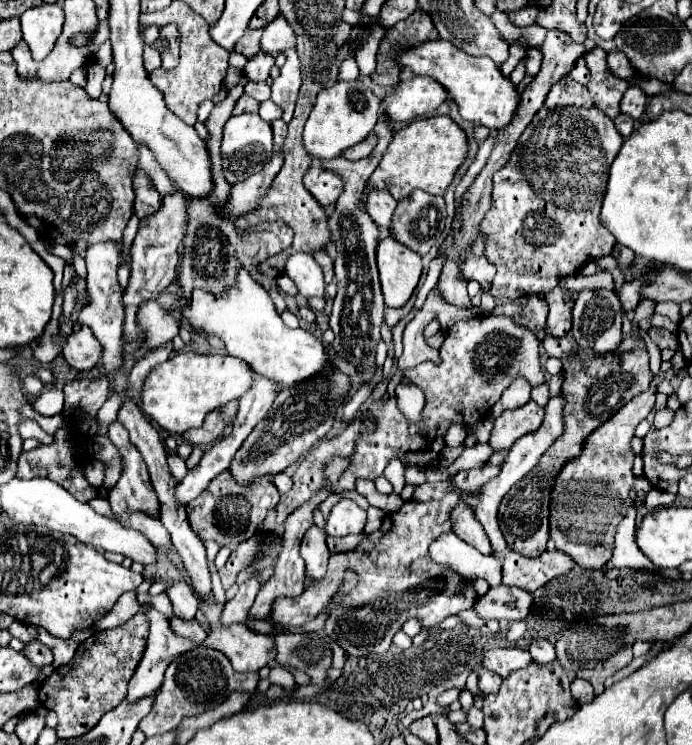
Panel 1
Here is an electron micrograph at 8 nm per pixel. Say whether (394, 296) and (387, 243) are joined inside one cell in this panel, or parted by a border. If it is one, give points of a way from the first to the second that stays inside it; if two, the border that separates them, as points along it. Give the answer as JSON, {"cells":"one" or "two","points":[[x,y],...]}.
{"cells":"one","points":[[392,270]]}

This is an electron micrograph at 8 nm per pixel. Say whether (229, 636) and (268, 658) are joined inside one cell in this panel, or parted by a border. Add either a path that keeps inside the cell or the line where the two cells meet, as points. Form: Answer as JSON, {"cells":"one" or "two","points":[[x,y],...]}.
{"cells":"one","points":[[247,652]]}

